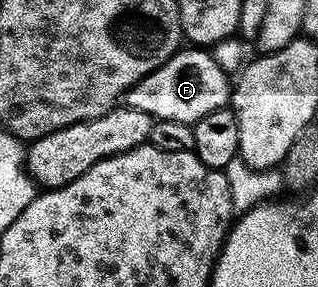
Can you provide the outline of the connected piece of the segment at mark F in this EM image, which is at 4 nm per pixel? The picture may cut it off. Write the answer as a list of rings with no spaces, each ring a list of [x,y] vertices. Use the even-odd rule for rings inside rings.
[[[200,46],[181,47],[162,66],[158,66],[146,78],[142,78],[134,87],[124,95],[123,103],[134,110],[146,110],[158,120],[173,120],[174,122],[186,122],[195,124],[198,118],[206,118],[214,110],[225,107],[230,100],[230,76],[218,66],[215,55],[211,51]]]

